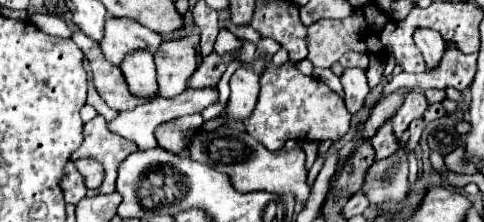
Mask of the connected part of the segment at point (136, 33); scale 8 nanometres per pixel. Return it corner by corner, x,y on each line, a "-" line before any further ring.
108,17
104,25
104,37
100,41
100,49
114,65
120,65
126,51
148,49
156,53
162,37
128,17

